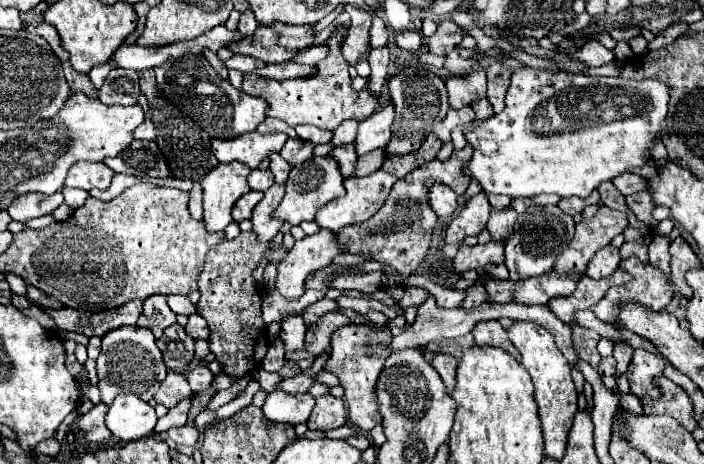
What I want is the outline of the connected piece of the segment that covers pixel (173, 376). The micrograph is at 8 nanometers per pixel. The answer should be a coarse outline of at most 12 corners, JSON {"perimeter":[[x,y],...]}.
{"perimeter":[[168,371],[154,399],[168,409],[192,395],[182,373]]}

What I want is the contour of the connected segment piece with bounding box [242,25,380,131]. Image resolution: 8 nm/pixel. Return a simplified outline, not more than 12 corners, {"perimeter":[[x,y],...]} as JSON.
{"perimeter":[[346,25],[328,39],[316,75],[270,81],[246,73],[242,91],[290,127],[334,131],[378,111],[352,89],[341,54]]}

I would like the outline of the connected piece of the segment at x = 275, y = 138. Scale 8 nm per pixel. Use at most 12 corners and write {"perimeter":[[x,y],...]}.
{"perimeter":[[258,131],[212,139],[220,163],[242,161],[256,169],[288,135]]}

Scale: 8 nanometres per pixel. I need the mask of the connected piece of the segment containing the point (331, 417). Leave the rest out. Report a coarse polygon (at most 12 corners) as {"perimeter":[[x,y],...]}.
{"perimeter":[[324,395],[308,419],[308,429],[346,425],[342,399]]}

